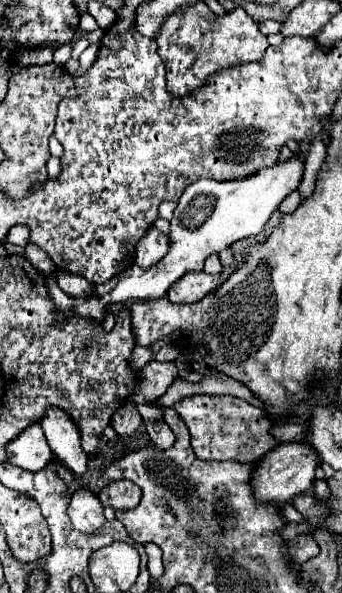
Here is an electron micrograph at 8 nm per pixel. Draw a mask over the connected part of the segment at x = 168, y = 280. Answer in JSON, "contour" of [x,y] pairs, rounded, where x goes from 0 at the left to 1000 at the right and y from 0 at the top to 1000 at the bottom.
{"contour":[[[851,266],[833,277],[810,277],[798,283],[769,283],[757,293],[705,304],[635,307],[588,300],[541,317],[506,368],[500,368],[500,391],[494,391],[494,428],[447,452],[418,455],[406,449],[383,449],[365,459],[342,462],[319,476],[278,482],[278,499],[260,506],[243,503],[202,503],[167,476],[137,469],[143,496],[173,523],[190,530],[237,530],[278,540],[301,540],[313,516],[330,509],[389,509],[389,506],[453,506],[488,496],[488,489],[529,472],[547,459],[594,455],[599,435],[670,418],[681,408],[751,398],[769,391],[775,378],[787,374],[792,361],[816,351],[816,344],[868,320],[886,297],[886,273],[874,266]]]}

